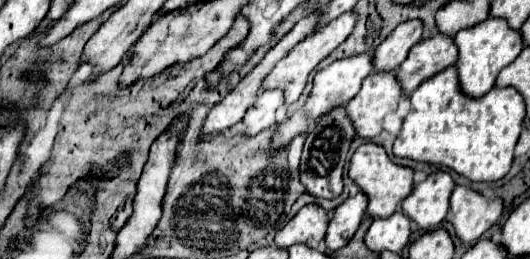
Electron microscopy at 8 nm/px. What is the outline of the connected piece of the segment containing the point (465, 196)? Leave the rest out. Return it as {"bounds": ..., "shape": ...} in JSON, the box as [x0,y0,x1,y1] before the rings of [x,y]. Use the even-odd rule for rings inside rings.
{"bounds":[448,186,502,242],"shape":[[[456,186],[450,196],[448,222],[454,226],[454,232],[460,242],[476,242],[502,214],[502,200],[486,200],[482,194]]]}

